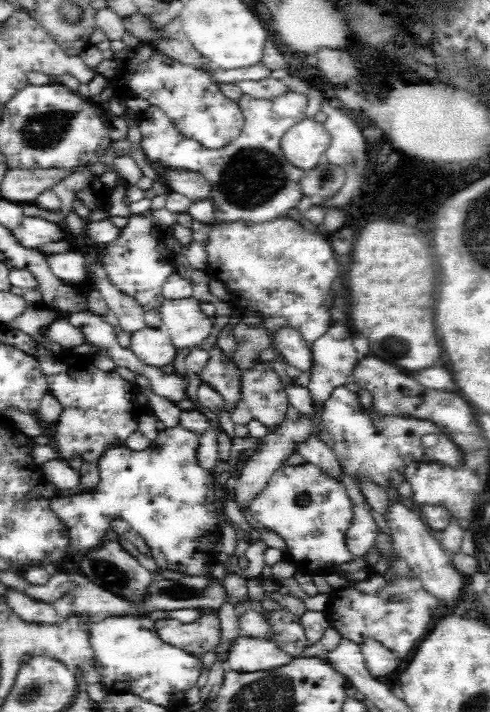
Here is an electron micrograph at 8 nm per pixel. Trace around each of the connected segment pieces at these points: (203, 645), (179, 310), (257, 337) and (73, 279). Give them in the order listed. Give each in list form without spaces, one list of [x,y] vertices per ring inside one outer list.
[[[206,612],[192,624],[182,624],[176,618],[162,618],[156,622],[156,632],[162,642],[186,650],[192,658],[200,662],[204,660],[204,654],[214,650],[222,638],[220,616],[216,612]]]
[[[194,298],[162,300],[158,312],[162,316],[164,330],[172,336],[176,348],[200,344],[214,328],[208,316],[200,310],[200,302]]]
[[[238,324],[234,338],[240,340],[240,344],[244,340],[246,344],[244,344],[242,350],[236,352],[236,356],[234,356],[232,362],[238,366],[238,370],[252,370],[258,364],[256,362],[258,360],[258,354],[256,352],[262,350],[262,348],[268,348],[268,340],[266,340],[266,332],[262,330],[262,324],[260,324],[258,330]]]
[[[74,250],[56,252],[56,254],[46,256],[46,266],[56,278],[60,278],[64,284],[70,284],[70,286],[86,284],[92,278],[92,272],[86,266],[84,256]]]

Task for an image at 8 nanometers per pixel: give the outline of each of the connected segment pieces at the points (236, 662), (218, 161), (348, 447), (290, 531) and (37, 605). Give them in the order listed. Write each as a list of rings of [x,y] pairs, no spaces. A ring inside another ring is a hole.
[[[240,636],[232,648],[228,650],[230,658],[230,670],[234,672],[264,672],[264,670],[276,670],[282,666],[288,666],[296,660],[296,656],[290,656],[282,648],[278,648],[270,640],[262,638],[244,638]]]
[[[284,92],[282,96],[266,100],[244,94],[236,100],[236,104],[244,114],[244,130],[240,138],[236,138],[230,146],[224,146],[220,150],[206,150],[200,142],[180,134],[158,106],[150,106],[138,114],[138,124],[142,132],[140,146],[150,162],[158,162],[170,170],[190,170],[202,174],[202,178],[208,180],[214,190],[218,202],[218,222],[274,222],[276,216],[280,218],[282,214],[286,214],[286,210],[290,210],[302,198],[300,180],[306,172],[292,166],[284,158],[280,150],[280,140],[286,130],[304,120],[306,96]]]
[[[338,386],[332,392],[332,396],[326,400],[326,404],[322,406],[322,420],[324,422],[320,424],[318,438],[336,452],[336,458],[342,464],[342,468],[358,484],[360,484],[360,478],[368,478],[376,482],[382,490],[386,490],[388,486],[398,488],[398,484],[406,480],[404,478],[406,460],[416,460],[426,464],[438,462],[450,468],[458,468],[460,464],[464,464],[464,454],[460,454],[460,448],[434,422],[424,422],[414,418],[406,420],[402,416],[396,416],[396,418],[382,416],[378,420],[376,412],[372,410],[366,412],[358,400],[358,394],[352,394],[346,386]],[[426,434],[438,434],[440,444],[436,448],[424,448],[420,438]]]
[[[282,464],[268,482],[270,484],[252,500],[250,514],[254,520],[262,522],[268,528],[268,532],[270,530],[278,532],[286,540],[288,552],[284,556],[288,562],[292,562],[304,574],[328,574],[328,572],[336,572],[344,562],[352,560],[344,534],[352,526],[354,512],[352,512],[352,500],[342,482],[338,482],[336,478],[330,478],[318,466],[312,466],[312,464],[302,464],[302,466]]]
[[[8,586],[2,598],[4,602],[8,602],[12,612],[20,616],[24,622],[30,622],[30,624],[58,624],[60,622],[60,616],[56,614],[54,604],[46,604],[42,600],[30,598],[28,594],[8,588]]]

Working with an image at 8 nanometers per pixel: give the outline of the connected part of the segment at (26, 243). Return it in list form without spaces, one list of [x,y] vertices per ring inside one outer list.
[[[26,216],[10,234],[18,240],[18,246],[26,250],[36,250],[44,242],[58,242],[62,240],[60,226],[48,224],[48,220],[42,220],[38,216]]]

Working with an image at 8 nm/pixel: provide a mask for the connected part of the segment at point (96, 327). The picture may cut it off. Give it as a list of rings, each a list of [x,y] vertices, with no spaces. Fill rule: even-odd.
[[[86,310],[86,312],[78,312],[78,314],[70,314],[70,316],[66,316],[66,318],[70,320],[70,326],[74,326],[74,328],[80,330],[80,334],[84,336],[84,344],[94,346],[94,348],[98,350],[96,354],[100,354],[100,356],[104,356],[104,358],[110,358],[116,366],[128,368],[128,370],[134,372],[134,374],[144,374],[144,376],[150,380],[154,392],[160,394],[160,396],[164,396],[166,400],[170,400],[170,402],[174,402],[174,404],[176,404],[176,402],[182,402],[182,396],[186,394],[188,382],[186,382],[182,376],[178,376],[178,374],[166,376],[166,374],[162,374],[160,368],[154,368],[154,366],[148,366],[148,364],[140,362],[138,356],[132,352],[132,348],[122,348],[122,346],[120,346],[120,342],[118,342],[120,330],[114,328],[112,324],[104,322],[104,318],[102,318],[100,314],[94,314],[94,312],[88,312],[88,310]]]

